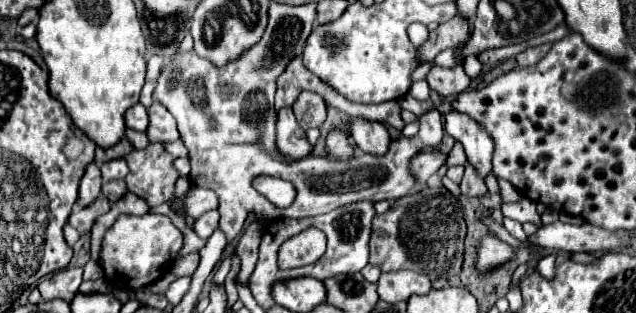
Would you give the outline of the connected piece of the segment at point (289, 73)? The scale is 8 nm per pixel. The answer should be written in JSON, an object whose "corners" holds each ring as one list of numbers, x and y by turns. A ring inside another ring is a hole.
{"corners":[[296,55,296,59,292,59,292,63,288,63,288,67,284,69,284,73,278,79,276,109,290,107,302,91,314,91,314,93,322,95,328,105,336,107,338,93,334,89,330,89,326,83,322,83,320,79,316,79,316,75,312,75,308,71,308,67,304,67,302,55]]}

